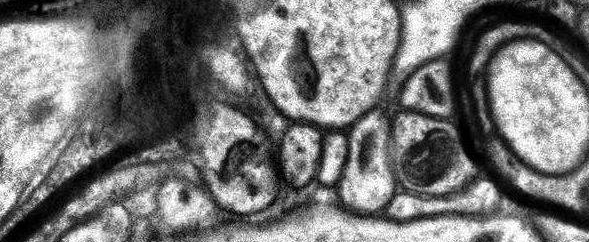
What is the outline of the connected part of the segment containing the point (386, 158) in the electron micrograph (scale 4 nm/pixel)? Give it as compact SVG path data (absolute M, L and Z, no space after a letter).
M380 110L369 112L357 124L353 124L348 132L350 154L346 158L346 170L342 174L338 185L338 193L340 192L339 203L348 211L362 216L379 217L381 214L387 213L390 202L398 191L396 175L392 169L392 129L389 117L384 117L382 112Z

